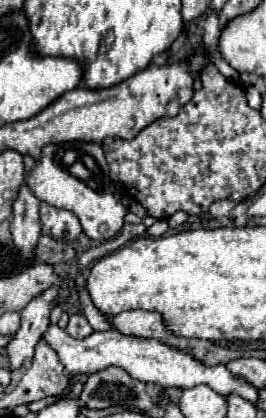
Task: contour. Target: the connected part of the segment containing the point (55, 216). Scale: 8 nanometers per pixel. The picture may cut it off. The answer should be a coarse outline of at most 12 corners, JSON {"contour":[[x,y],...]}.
{"contour":[[41,202],[41,232],[75,240],[83,230],[69,210]]}

